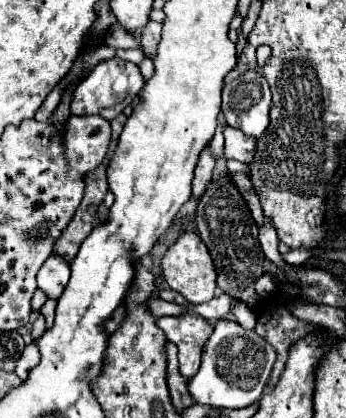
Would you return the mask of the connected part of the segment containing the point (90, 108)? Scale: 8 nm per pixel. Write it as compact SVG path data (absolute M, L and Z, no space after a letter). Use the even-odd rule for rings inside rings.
M114 56L110 60L104 60L104 62L96 64L88 72L88 76L82 82L78 82L78 86L74 86L70 112L78 114L78 116L102 114L106 120L112 120L134 100L134 96L142 90L142 86L144 86L144 78L142 78L138 66Z

